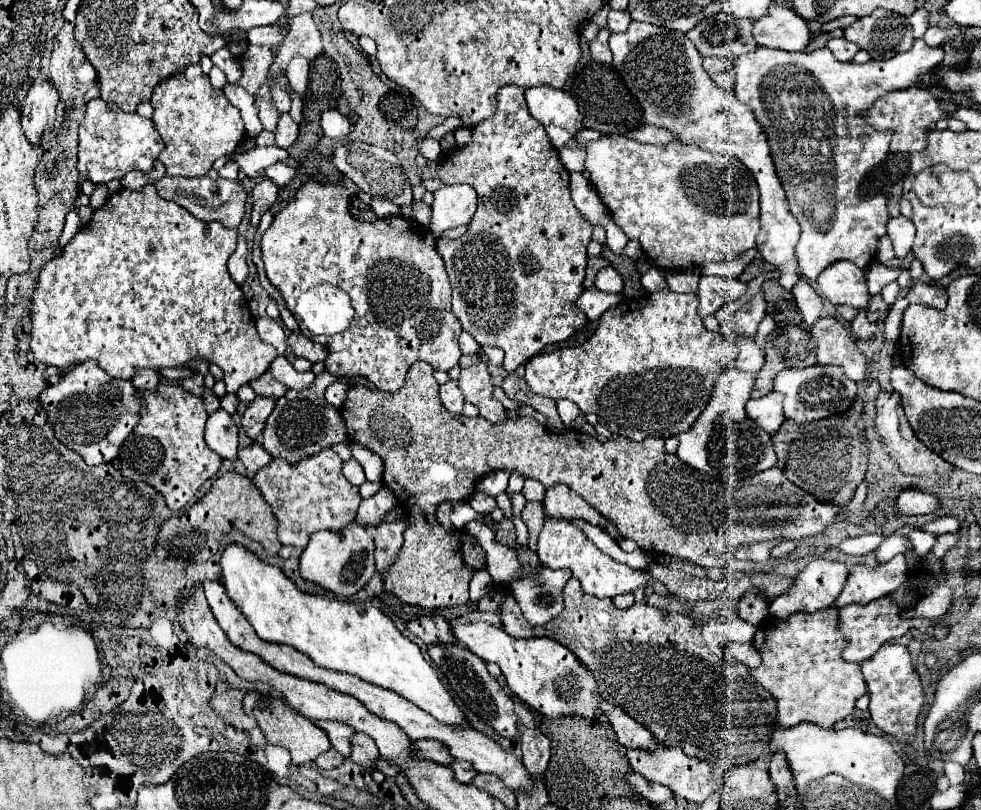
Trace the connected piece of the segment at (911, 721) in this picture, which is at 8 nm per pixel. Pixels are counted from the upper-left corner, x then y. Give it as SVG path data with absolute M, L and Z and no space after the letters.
M883 644L871 658L861 662L861 670L871 696L869 704L871 720L879 730L891 734L901 744L911 746L917 734L917 718L925 704L925 692L921 678L913 668L909 650L901 644Z

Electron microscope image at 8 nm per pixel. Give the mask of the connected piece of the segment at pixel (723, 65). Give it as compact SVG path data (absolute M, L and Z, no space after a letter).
M704 57L702 65L709 74L715 74L715 72L725 72L725 70L729 70L729 66L733 66L733 60L727 60L727 58Z

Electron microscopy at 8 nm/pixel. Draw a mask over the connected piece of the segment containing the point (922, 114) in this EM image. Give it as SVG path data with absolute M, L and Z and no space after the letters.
M913 86L907 90L895 91L879 98L875 106L865 112L867 122L877 130L893 130L891 138L891 150L893 152L919 152L927 146L925 142L925 130L931 122L943 118L943 110L939 108L937 100L927 92L927 89Z

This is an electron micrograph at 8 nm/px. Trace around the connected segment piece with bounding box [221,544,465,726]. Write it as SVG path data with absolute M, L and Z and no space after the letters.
M241 544L225 546L221 554L221 584L237 610L245 614L263 640L287 644L309 656L321 668L359 676L369 684L401 694L441 722L465 726L463 712L455 706L419 646L405 638L393 620L369 600L345 602L307 594L299 590L279 566L263 562Z

